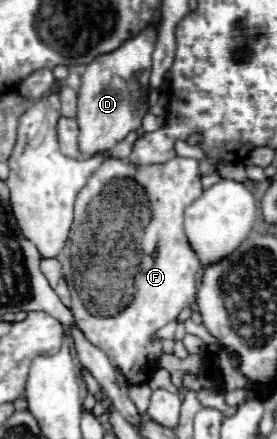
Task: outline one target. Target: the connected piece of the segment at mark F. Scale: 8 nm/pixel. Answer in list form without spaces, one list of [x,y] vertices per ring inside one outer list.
[[[177,156],[169,162],[151,166],[105,160],[77,196],[75,220],[67,240],[67,252],[71,256],[71,272],[67,272],[71,312],[75,316],[75,326],[91,344],[109,356],[111,364],[125,376],[127,384],[149,382],[161,356],[155,332],[167,322],[177,320],[183,308],[195,304],[203,268],[183,232],[183,210],[193,204],[201,192],[199,162]]]

